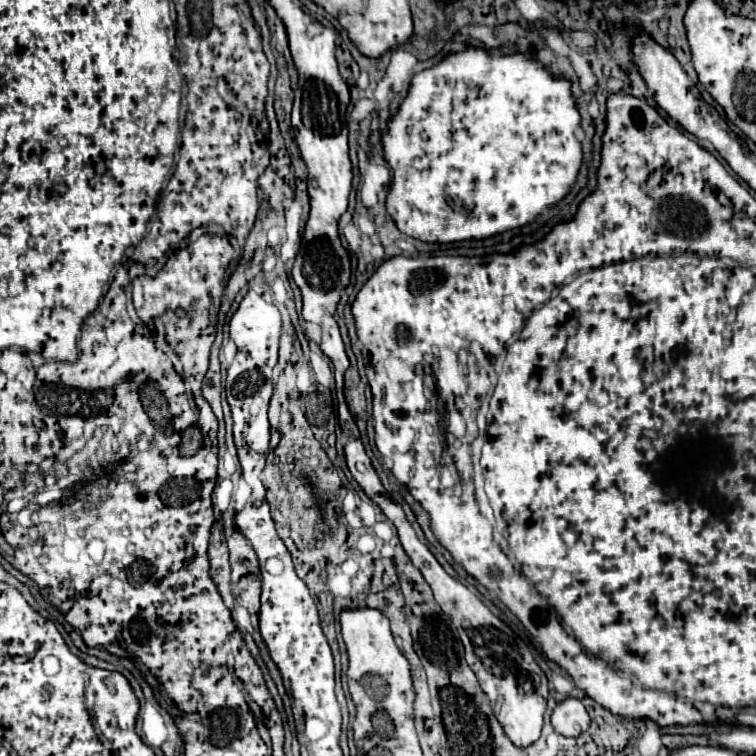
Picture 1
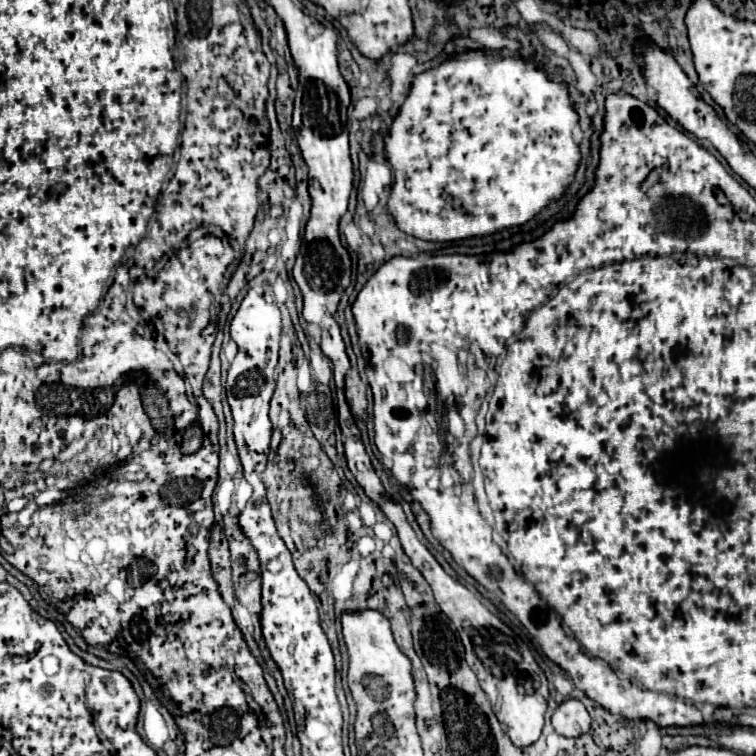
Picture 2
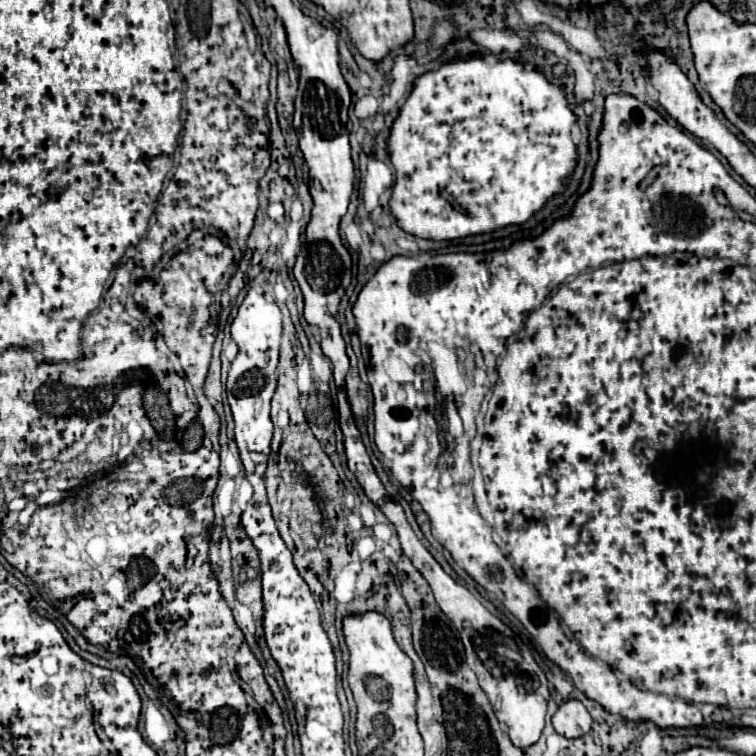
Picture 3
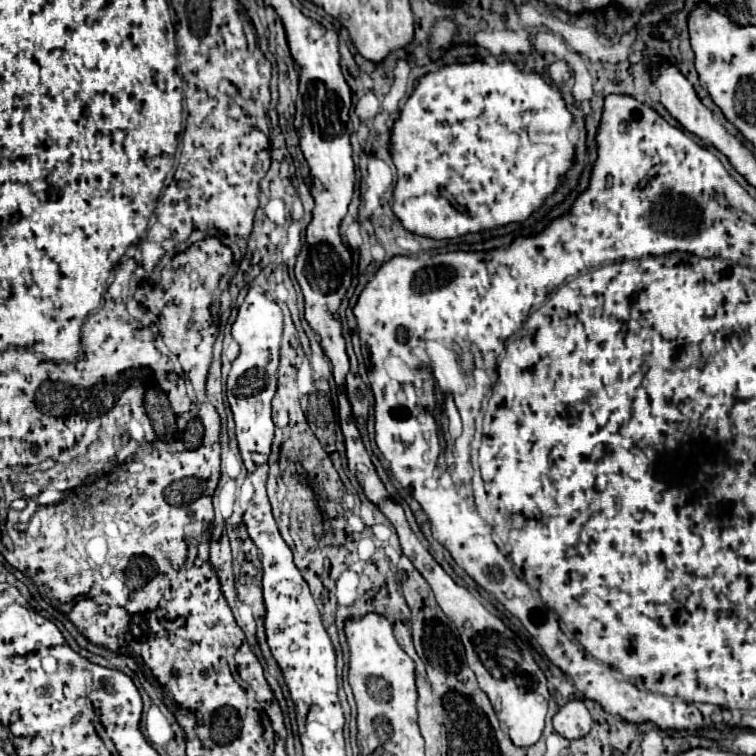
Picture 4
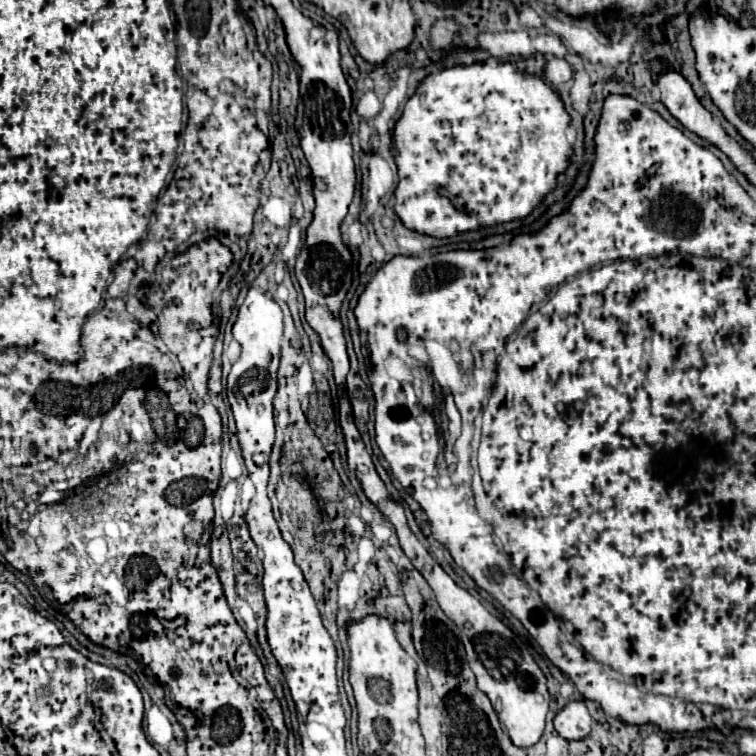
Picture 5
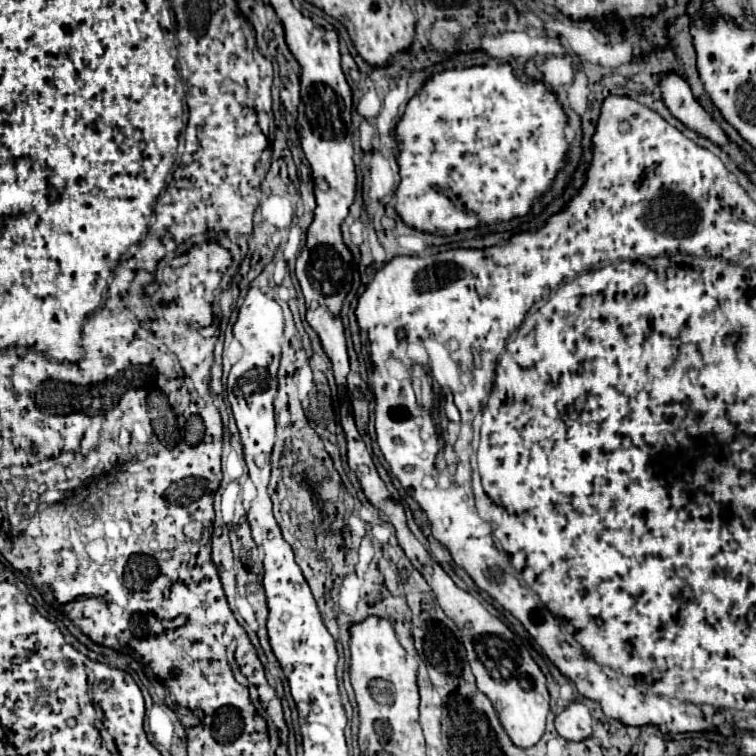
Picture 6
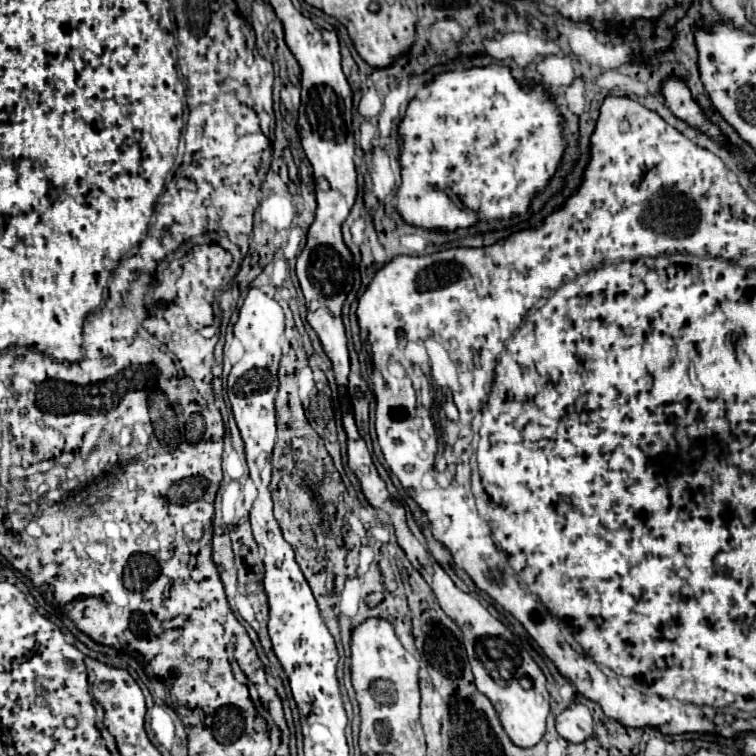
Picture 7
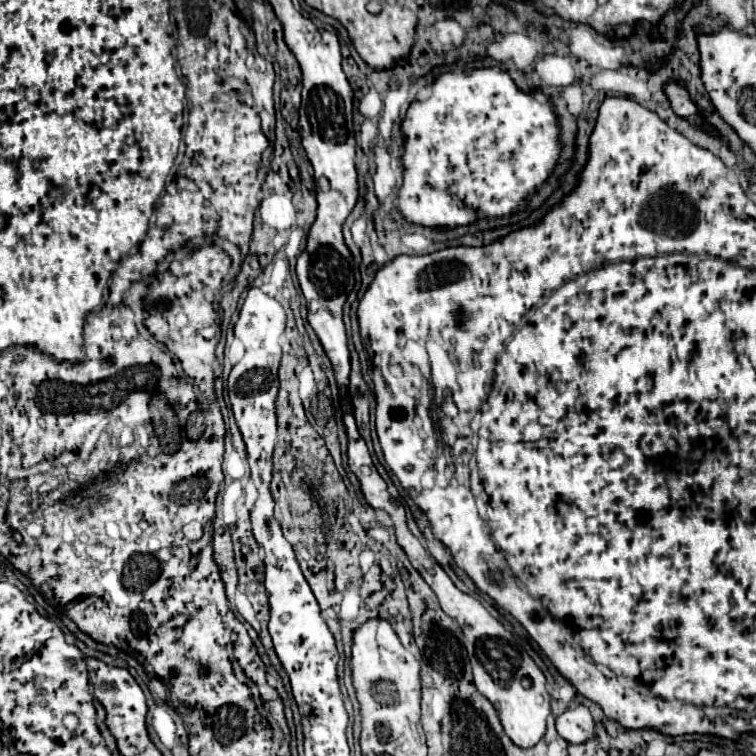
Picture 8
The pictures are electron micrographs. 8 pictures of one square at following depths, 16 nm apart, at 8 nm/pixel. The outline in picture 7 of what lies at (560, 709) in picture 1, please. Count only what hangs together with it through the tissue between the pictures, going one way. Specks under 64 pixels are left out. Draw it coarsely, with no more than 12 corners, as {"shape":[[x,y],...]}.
{"shape":[[574,702],[556,716],[556,730],[568,742],[592,736],[590,710]]}

